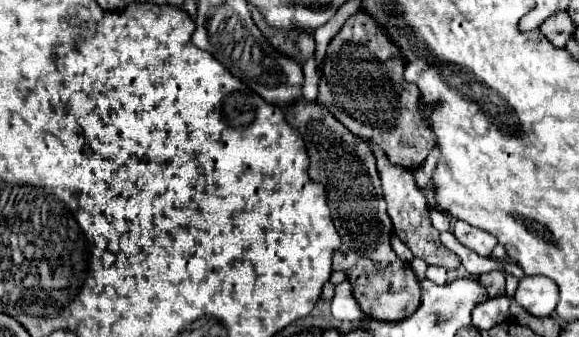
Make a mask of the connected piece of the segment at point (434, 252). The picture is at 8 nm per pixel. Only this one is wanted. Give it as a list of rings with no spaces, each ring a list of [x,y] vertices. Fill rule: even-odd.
[[[370,144],[370,148],[372,148],[374,156],[376,156],[376,164],[378,164],[380,180],[382,180],[382,192],[384,192],[384,198],[388,202],[388,216],[390,216],[390,220],[394,224],[394,232],[412,250],[412,254],[422,258],[426,264],[442,266],[446,270],[458,268],[460,266],[460,258],[454,252],[450,252],[446,246],[442,246],[442,242],[438,240],[438,232],[430,224],[428,204],[426,204],[426,198],[424,198],[422,190],[416,186],[414,174],[410,170],[402,170],[402,166],[390,164],[380,146]]]

